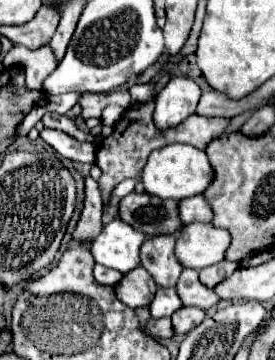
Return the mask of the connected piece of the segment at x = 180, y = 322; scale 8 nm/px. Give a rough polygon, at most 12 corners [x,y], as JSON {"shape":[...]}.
{"shape":[[181,306],[173,316],[175,334],[187,334],[205,318],[201,308]]}

